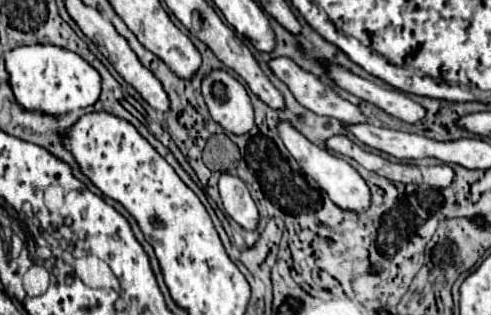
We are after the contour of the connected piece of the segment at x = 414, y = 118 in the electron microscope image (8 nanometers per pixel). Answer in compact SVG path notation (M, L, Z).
M327 65L327 71L329 71L329 77L345 91L357 95L359 99L363 101L369 101L377 107L381 107L385 113L393 115L393 117L399 117L407 123L417 123L425 117L427 109L423 105L419 105L417 101L413 101L411 97L407 97L405 93L401 91L395 91L395 89L383 89L367 79L361 79L353 73L349 73L345 67L339 67L339 65Z

